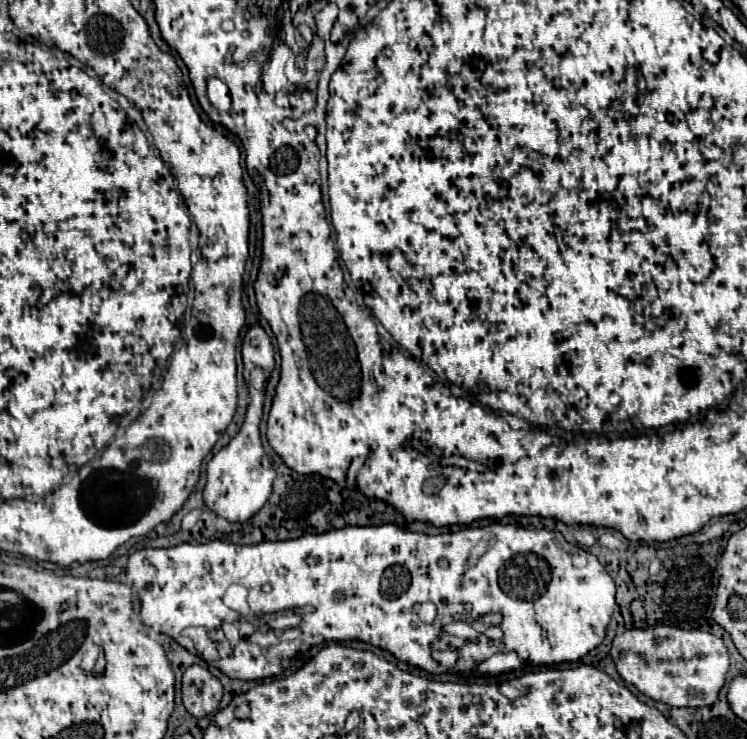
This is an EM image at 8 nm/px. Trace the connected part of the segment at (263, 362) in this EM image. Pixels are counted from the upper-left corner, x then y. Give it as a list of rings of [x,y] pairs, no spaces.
[[[261,326],[251,328],[245,334],[241,354],[243,354],[243,364],[245,364],[247,374],[255,368],[261,368],[263,374],[271,374],[273,368],[275,368],[273,344],[271,344],[271,338],[267,336],[267,332]]]

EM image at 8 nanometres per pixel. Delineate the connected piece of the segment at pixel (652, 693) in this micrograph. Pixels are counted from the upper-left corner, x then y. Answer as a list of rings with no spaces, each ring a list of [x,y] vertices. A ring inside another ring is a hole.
[[[677,626],[627,628],[613,640],[611,656],[619,676],[645,696],[669,706],[701,708],[703,700],[717,700],[729,670],[727,648],[721,638],[703,630],[683,630]],[[707,660],[707,664],[703,664]]]

